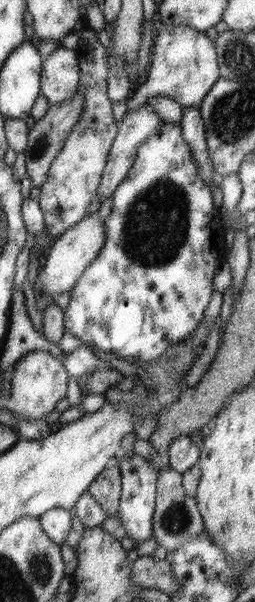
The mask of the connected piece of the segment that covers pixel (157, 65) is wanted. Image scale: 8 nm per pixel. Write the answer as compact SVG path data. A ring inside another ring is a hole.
M161 25L159 28L142 85L127 99L127 112L138 109L148 98L156 96L168 96L184 107L197 108L221 79L218 75L218 57L206 32L186 25Z

